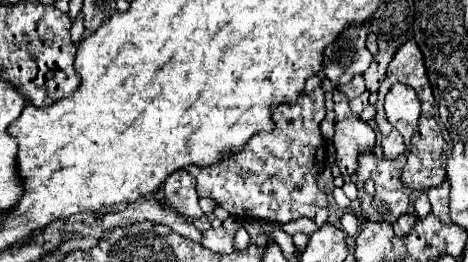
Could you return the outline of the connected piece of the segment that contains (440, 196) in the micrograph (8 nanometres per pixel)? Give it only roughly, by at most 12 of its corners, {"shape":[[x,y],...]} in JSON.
{"shape":[[449,183],[429,189],[433,215],[441,223],[449,219]]}

